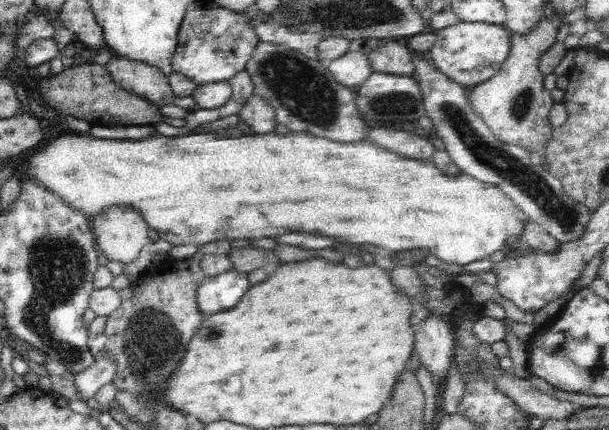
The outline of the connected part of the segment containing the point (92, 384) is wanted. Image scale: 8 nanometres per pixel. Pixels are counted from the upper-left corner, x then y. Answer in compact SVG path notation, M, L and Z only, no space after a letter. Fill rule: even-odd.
M101 351L95 355L93 364L89 368L85 368L78 375L75 374L73 384L75 384L77 392L81 394L81 400L87 402L101 386L112 382L115 373L114 358L108 352Z

